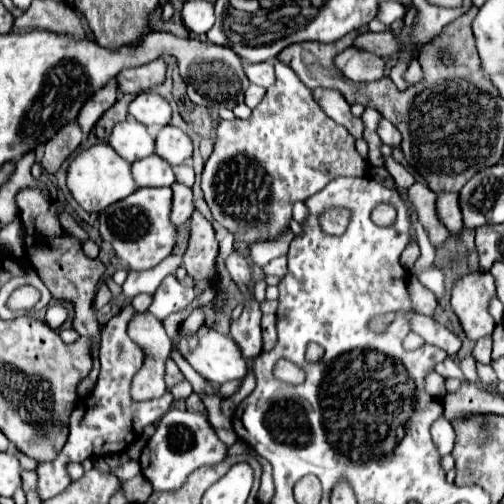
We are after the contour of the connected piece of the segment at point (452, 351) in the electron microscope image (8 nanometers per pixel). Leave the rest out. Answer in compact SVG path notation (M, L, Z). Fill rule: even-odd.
M411 314L411 328L423 336L427 344L433 344L447 352L447 356L455 356L461 348L461 340L449 332L445 326L441 326L437 320L423 316L423 314Z

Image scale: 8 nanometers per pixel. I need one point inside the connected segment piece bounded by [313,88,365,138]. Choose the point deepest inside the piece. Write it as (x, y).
(334, 105)

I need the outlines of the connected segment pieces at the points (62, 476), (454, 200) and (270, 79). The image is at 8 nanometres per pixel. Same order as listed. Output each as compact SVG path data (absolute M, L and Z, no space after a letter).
M131 306L123 308L115 318L107 322L107 326L101 332L101 354L99 354L101 374L99 374L95 392L91 392L85 400L81 400L77 410L71 414L69 438L59 458L55 458L55 462L39 464L37 494L43 502L61 494L71 484L71 476L67 474L67 464L83 462L87 458L105 456L105 454L113 454L129 448L129 444L141 436L143 428L147 424L155 424L165 412L169 411L174 401L171 393L165 393L165 396L159 400L143 402L135 402L129 394L131 380L139 372L145 360L141 348L127 335L127 322L131 320L133 314L135 310Z
M441 192L437 196L437 206L439 206L439 218L443 218L443 224L449 228L449 232L459 232L463 226L459 192Z
M261 62L261 64L247 64L247 78L263 88L269 88L275 84L275 72L271 62Z

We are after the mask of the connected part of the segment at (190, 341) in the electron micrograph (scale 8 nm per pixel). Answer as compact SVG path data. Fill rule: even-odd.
M201 326L191 338L179 334L179 352L205 380L213 384L221 386L247 376L247 360L239 346L229 336L205 326Z

